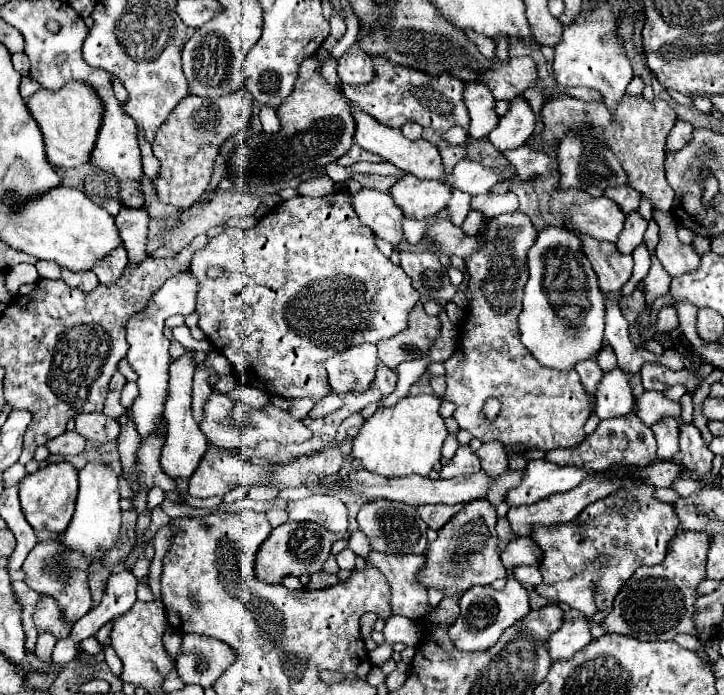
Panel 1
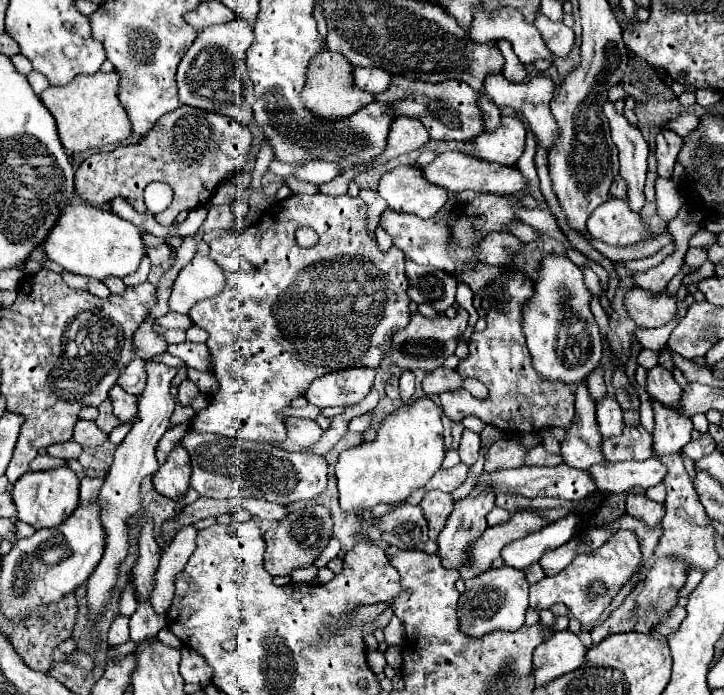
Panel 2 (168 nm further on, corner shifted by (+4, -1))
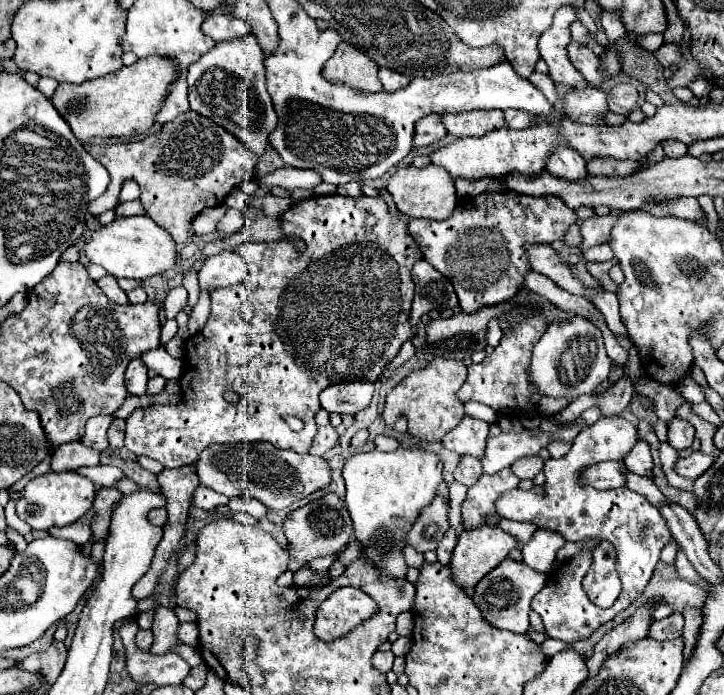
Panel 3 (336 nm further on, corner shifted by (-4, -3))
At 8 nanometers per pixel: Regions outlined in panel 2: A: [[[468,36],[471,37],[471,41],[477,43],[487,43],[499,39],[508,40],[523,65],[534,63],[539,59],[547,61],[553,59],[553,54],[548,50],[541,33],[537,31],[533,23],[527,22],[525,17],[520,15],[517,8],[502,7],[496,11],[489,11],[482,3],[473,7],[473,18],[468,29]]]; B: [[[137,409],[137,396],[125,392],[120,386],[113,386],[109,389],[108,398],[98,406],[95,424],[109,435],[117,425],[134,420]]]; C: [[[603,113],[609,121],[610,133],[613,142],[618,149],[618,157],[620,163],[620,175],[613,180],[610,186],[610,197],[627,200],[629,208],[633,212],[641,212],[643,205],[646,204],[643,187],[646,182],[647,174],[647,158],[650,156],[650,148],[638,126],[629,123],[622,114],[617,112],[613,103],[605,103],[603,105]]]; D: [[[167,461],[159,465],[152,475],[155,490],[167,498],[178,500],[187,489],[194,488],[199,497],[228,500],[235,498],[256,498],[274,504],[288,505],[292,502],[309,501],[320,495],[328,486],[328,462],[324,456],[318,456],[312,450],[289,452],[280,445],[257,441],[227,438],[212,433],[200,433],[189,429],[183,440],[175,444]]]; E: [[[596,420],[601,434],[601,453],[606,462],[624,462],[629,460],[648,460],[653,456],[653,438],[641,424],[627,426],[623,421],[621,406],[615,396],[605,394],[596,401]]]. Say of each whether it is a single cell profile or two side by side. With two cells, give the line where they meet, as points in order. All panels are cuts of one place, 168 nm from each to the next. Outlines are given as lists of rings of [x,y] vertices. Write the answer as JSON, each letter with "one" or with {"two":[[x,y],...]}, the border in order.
{"A":"one","B":{"two":[[108,396],[112,406],[112,414],[120,423]]},"C":{"two":[[619,175],[626,185],[627,200]]},"D":{"two":[[182,441],[191,464],[190,486]]},"E":{"two":[[625,424],[618,435],[602,438]]}}

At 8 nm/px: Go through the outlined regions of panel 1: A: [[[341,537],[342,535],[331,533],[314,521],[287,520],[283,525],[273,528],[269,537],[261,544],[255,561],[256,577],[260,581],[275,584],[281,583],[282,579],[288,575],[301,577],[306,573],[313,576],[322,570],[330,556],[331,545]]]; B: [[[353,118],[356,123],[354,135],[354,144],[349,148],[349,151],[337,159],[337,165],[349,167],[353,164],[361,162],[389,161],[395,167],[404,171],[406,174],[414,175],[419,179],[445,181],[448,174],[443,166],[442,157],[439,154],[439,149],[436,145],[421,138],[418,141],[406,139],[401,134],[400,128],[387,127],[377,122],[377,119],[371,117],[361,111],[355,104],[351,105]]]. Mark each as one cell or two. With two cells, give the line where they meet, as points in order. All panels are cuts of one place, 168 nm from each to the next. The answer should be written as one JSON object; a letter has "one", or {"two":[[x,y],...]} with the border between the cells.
{"A":"one","B":{"two":[[354,144],[356,143],[369,151],[375,152],[382,159]]}}

